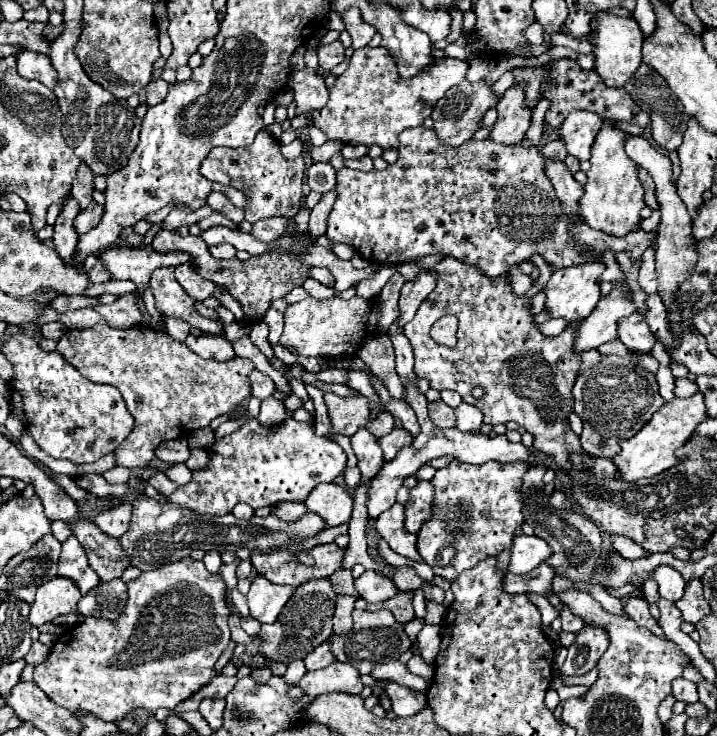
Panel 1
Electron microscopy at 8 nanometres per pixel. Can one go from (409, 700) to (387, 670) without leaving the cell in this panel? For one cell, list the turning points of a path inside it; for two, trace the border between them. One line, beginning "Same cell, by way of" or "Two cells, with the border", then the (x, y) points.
Two cells, with the border (379, 681), (384, 679), (392, 679), (392, 681), (396, 681), (396, 683), (399, 684), (404, 684), (405, 686), (408, 686), (410, 689), (425, 693)

